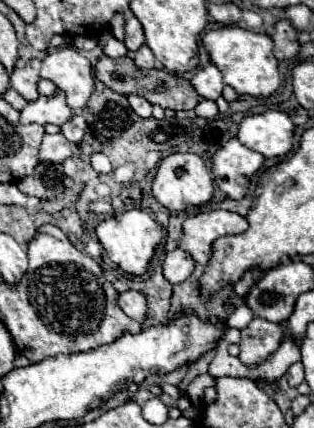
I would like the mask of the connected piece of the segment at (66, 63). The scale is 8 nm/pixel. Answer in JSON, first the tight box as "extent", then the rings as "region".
{"extent":[40,46,94,112],"region":[[[72,46],[50,50],[50,54],[42,60],[40,76],[46,80],[52,80],[58,88],[66,92],[68,106],[74,112],[80,112],[82,108],[86,108],[88,98],[94,92],[92,64]]]}

